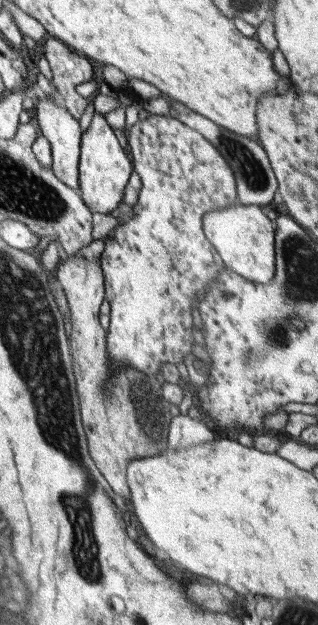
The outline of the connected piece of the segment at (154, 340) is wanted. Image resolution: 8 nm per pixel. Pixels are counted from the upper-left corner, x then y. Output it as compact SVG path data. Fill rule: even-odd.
M151 115L147 117L147 119L143 119L143 121L138 120L134 124L135 125L126 130L127 141L129 142L131 159L133 159L132 169L134 169L135 173L141 178L142 187L138 201L133 206L131 220L128 221L127 225L119 223L119 225L113 229L112 237L104 238L105 249L103 250L103 254L101 254L101 269L104 273L105 282L105 299L110 303L110 324L106 333L106 344L108 356L110 361L112 361L112 367L114 367L114 369L130 366L134 367L134 369L139 369L146 375L154 376L161 372L161 365L163 365L163 363L179 365L179 363L183 363L183 359L185 359L186 355L192 353L193 343L195 343L195 337L193 336L193 307L198 305L200 299L203 298L201 293L205 293L205 289L207 289L210 281L216 281L218 273L226 267L219 253L217 253L217 250L205 235L203 229L204 215L210 211L223 209L239 202L237 199L237 183L235 183L234 171L229 168L227 161L223 159L223 155L221 155L222 150L212 143L209 143L201 133L184 125L171 115Z

